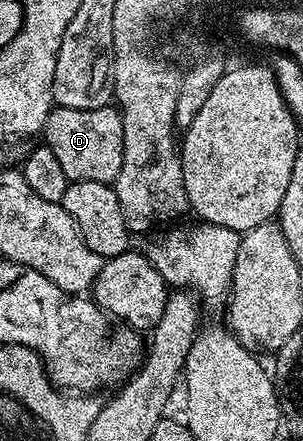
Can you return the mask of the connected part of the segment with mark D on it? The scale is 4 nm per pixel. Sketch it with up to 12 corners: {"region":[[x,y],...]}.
{"region":[[56,106],[41,132],[69,181],[114,184],[123,117]]}

